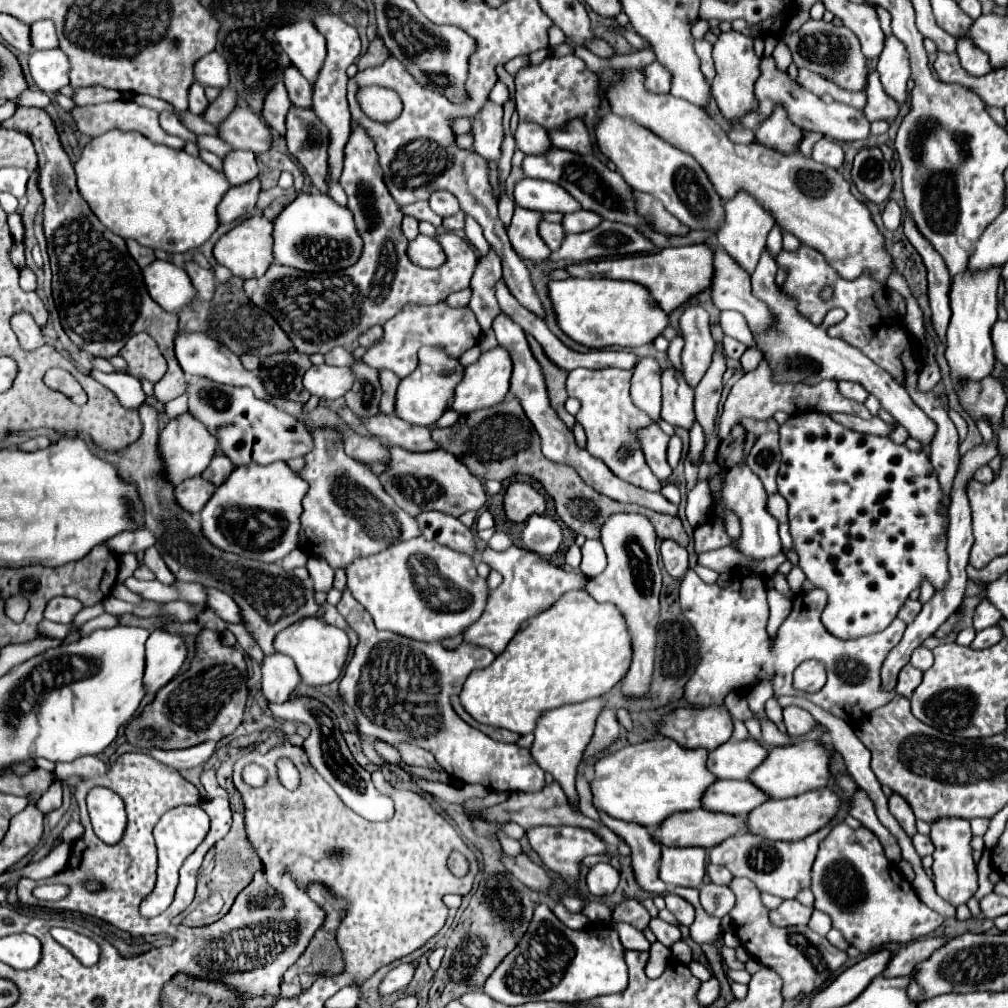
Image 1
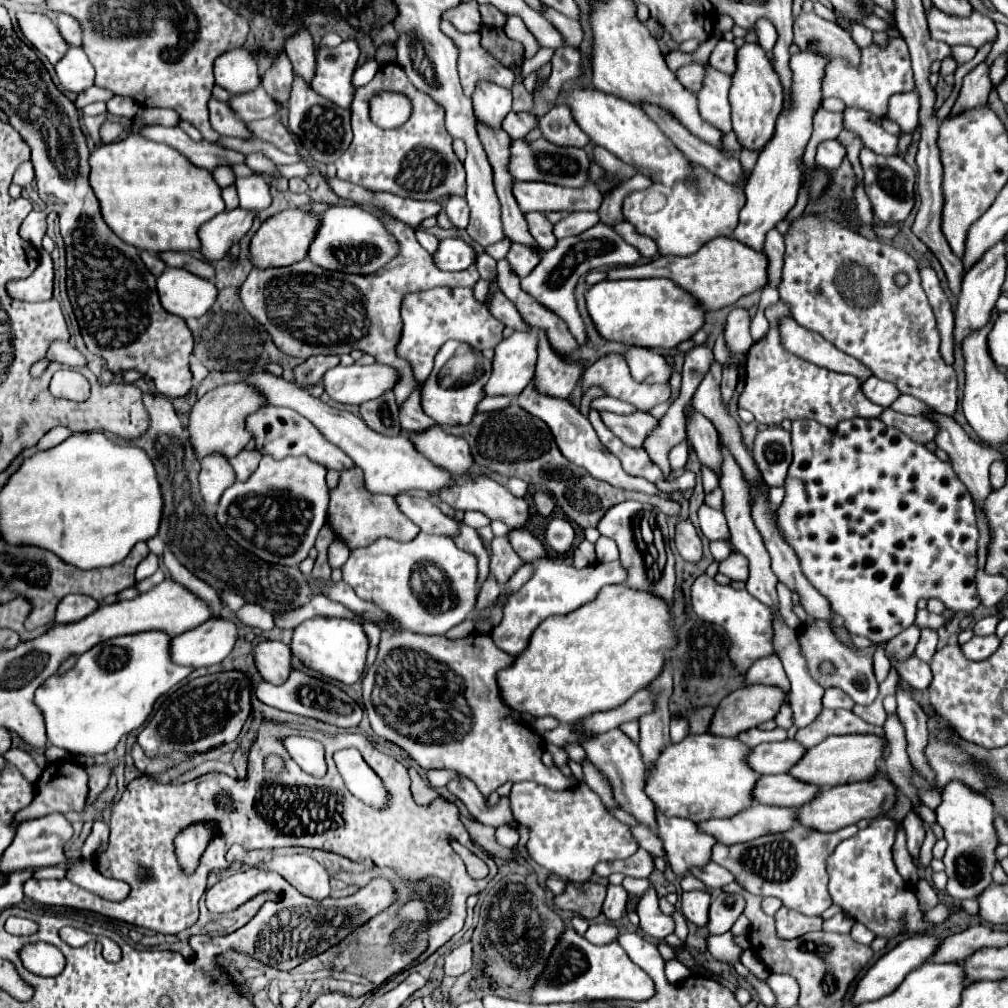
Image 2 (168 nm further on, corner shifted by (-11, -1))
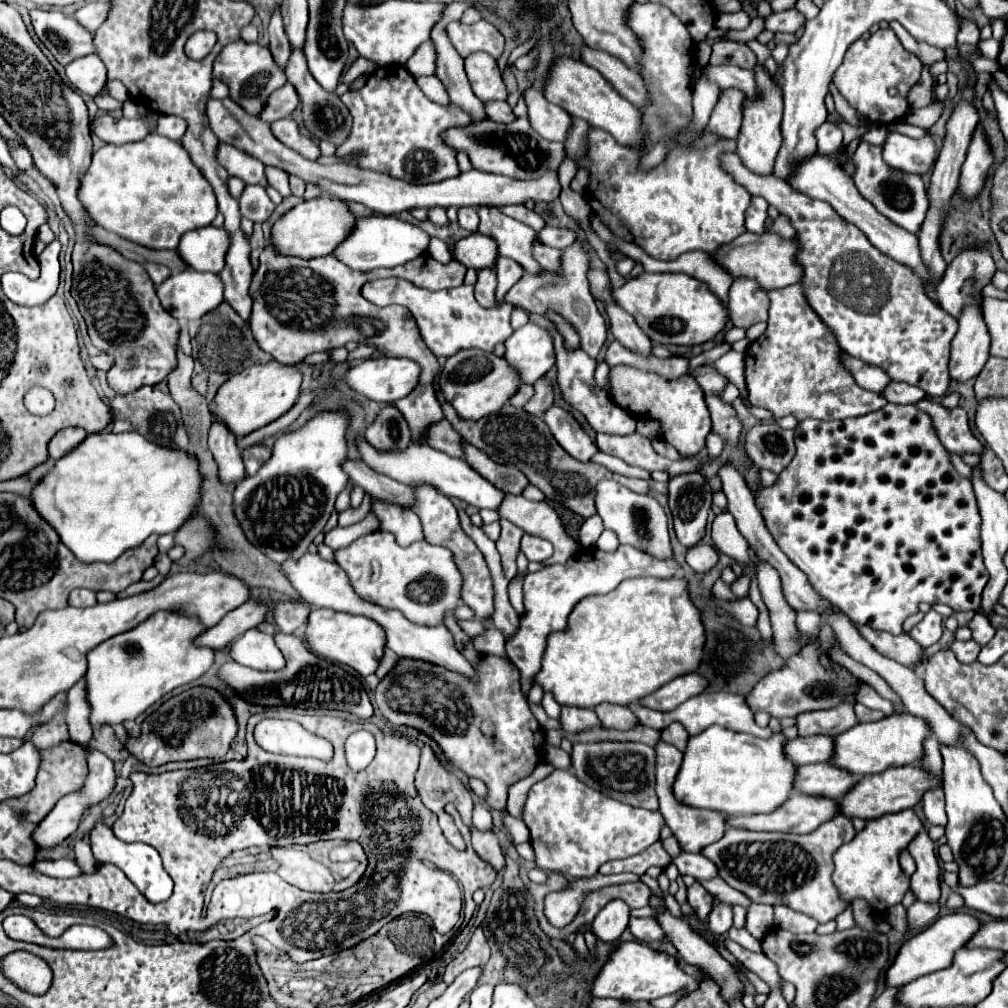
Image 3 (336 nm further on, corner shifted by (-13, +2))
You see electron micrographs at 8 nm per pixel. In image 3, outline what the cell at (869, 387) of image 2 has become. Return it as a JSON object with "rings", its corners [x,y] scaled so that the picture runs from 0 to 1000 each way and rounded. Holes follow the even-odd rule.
{"rings":[[[884,379],[876,393],[886,401],[908,401],[914,395],[918,395],[918,389],[900,379]]]}

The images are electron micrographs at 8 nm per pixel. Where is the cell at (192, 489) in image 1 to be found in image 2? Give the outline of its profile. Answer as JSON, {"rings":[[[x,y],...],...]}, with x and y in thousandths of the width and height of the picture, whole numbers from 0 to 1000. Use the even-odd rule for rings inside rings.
{"rings":[[[207,451],[199,457],[199,469],[197,469],[197,483],[201,497],[205,501],[215,501],[221,487],[227,485],[233,479],[231,465],[227,463],[227,457],[219,451]]]}

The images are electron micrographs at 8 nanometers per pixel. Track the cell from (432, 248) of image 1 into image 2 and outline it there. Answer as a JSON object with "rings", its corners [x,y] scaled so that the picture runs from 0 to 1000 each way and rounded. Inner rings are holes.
{"rings":[[[439,237],[430,251],[430,261],[438,269],[459,269],[471,259],[471,247],[459,237]]]}

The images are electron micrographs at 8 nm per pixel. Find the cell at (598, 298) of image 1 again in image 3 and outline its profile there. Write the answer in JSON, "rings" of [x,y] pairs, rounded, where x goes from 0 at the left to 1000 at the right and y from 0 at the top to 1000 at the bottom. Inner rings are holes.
{"rings":[[[642,272],[624,276],[620,284],[608,288],[610,298],[618,304],[634,325],[650,341],[689,343],[707,337],[723,319],[723,306],[703,288],[703,284],[682,272]]]}

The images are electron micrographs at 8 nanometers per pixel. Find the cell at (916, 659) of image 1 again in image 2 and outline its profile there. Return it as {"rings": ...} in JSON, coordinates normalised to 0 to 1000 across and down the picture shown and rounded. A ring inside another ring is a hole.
{"rings":[[[916,624],[916,626],[914,626],[914,634],[912,634],[910,642],[908,642],[908,650],[910,650],[914,656],[922,658],[922,656],[926,654],[928,646],[930,646],[930,626],[926,626],[926,624]]]}

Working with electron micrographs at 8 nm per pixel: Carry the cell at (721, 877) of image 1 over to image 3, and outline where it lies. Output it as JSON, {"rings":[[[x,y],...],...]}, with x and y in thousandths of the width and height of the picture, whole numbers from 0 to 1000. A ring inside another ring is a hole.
{"rings":[[[676,845],[666,855],[674,861],[674,867],[684,867],[684,869],[688,869],[691,873],[705,873],[705,871],[711,869],[709,857],[705,857],[705,853],[701,853],[697,847]]]}

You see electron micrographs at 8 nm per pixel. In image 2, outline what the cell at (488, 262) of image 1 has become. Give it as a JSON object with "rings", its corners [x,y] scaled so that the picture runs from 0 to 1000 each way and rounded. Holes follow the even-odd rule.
{"rings":[[[479,251],[479,253],[473,255],[473,267],[475,267],[477,277],[485,279],[485,289],[480,298],[481,303],[485,305],[489,292],[497,289],[497,287],[495,287],[495,281],[493,281],[493,275],[491,275],[491,271],[493,271],[493,269],[491,269],[491,267],[493,267],[493,259],[491,259],[489,255],[485,255],[483,251]]]}

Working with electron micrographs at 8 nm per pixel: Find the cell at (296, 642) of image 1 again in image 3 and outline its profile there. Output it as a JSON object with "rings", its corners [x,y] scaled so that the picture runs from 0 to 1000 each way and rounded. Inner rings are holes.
{"rings":[[[316,603],[307,609],[305,637],[309,647],[313,647],[314,651],[320,651],[328,657],[344,659],[352,663],[360,673],[374,665],[380,653],[380,645],[384,641],[382,625],[372,615],[364,615],[364,611],[348,611],[344,607],[334,607],[326,603]]]}

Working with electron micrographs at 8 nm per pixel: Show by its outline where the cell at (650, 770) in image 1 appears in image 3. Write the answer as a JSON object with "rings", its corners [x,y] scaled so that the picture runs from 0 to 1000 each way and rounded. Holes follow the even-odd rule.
{"rings":[[[703,720],[699,726],[684,732],[680,752],[674,764],[674,770],[670,774],[668,786],[670,792],[678,798],[686,798],[689,802],[709,802],[713,806],[727,808],[755,808],[755,806],[767,806],[771,804],[783,788],[789,784],[789,770],[791,760],[779,750],[779,728],[767,728],[765,732],[749,732],[745,728],[727,726],[715,720]]]}

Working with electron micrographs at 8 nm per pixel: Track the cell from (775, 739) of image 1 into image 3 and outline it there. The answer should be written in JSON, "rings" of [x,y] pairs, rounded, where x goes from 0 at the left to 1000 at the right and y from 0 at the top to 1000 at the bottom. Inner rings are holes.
{"rings":[[[832,698],[824,704],[805,704],[791,710],[791,724],[793,730],[832,730],[840,724],[840,720],[848,720],[848,706],[844,698]]]}

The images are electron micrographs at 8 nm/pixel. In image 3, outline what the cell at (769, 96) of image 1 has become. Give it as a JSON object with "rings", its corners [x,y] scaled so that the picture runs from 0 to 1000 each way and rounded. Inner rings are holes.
{"rings":[[[882,133],[880,141],[876,145],[876,159],[894,171],[906,171],[906,173],[920,173],[924,165],[928,165],[932,155],[932,147],[928,139],[920,133],[914,139],[906,139],[896,133]]]}

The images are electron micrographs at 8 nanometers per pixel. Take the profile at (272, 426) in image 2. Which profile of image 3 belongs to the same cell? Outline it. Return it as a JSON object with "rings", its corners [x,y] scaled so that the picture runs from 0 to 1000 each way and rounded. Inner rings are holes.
{"rings":[[[344,456],[340,462],[342,462],[344,470],[348,472],[348,476],[352,480],[356,480],[370,494],[376,494],[376,496],[386,498],[386,500],[396,500],[400,504],[408,502],[408,484],[404,484],[402,480],[372,468],[370,464],[366,464],[360,458]]]}

